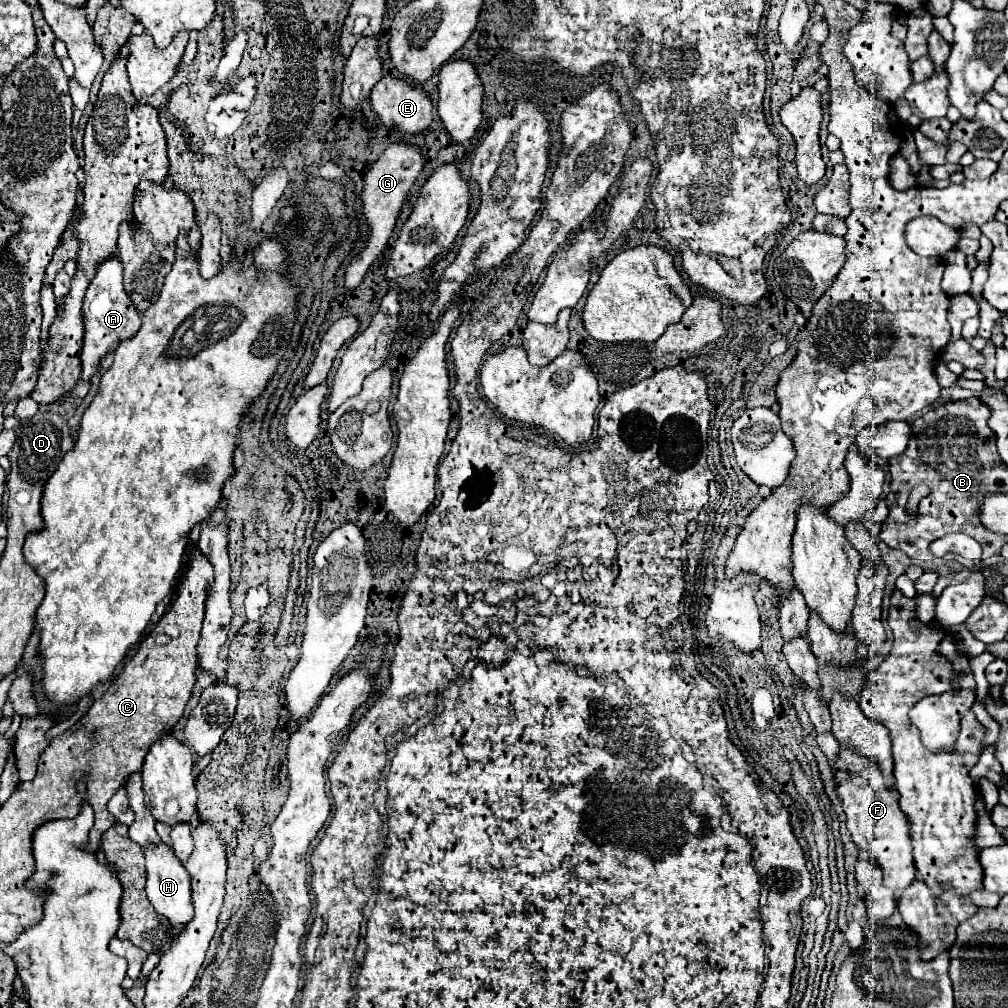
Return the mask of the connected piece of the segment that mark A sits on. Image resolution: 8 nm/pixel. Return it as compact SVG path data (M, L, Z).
M118 255L108 257L108 261L102 261L98 267L96 277L88 285L86 297L84 297L84 347L82 347L82 379L90 381L94 373L98 371L100 359L112 351L112 347L124 339L130 339L138 333L142 321L140 321L140 311L132 305L132 299L124 293L122 285L122 265Z

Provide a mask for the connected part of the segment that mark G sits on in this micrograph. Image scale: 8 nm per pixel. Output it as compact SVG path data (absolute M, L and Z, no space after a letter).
M396 141L396 143L388 145L388 149L380 155L380 159L374 163L374 167L366 173L366 177L364 177L366 185L364 185L364 193L362 193L362 201L364 201L362 213L368 219L372 235L370 235L368 247L346 269L346 275L344 275L344 289L346 291L356 289L362 283L362 277L366 275L368 267L386 249L388 239L390 239L390 235L396 227L400 209L404 205L404 199L406 199L408 191L412 189L414 181L418 179L418 175L422 173L424 163L426 163L426 159L424 159L424 155L420 153L420 149L416 145L410 145L406 141Z

